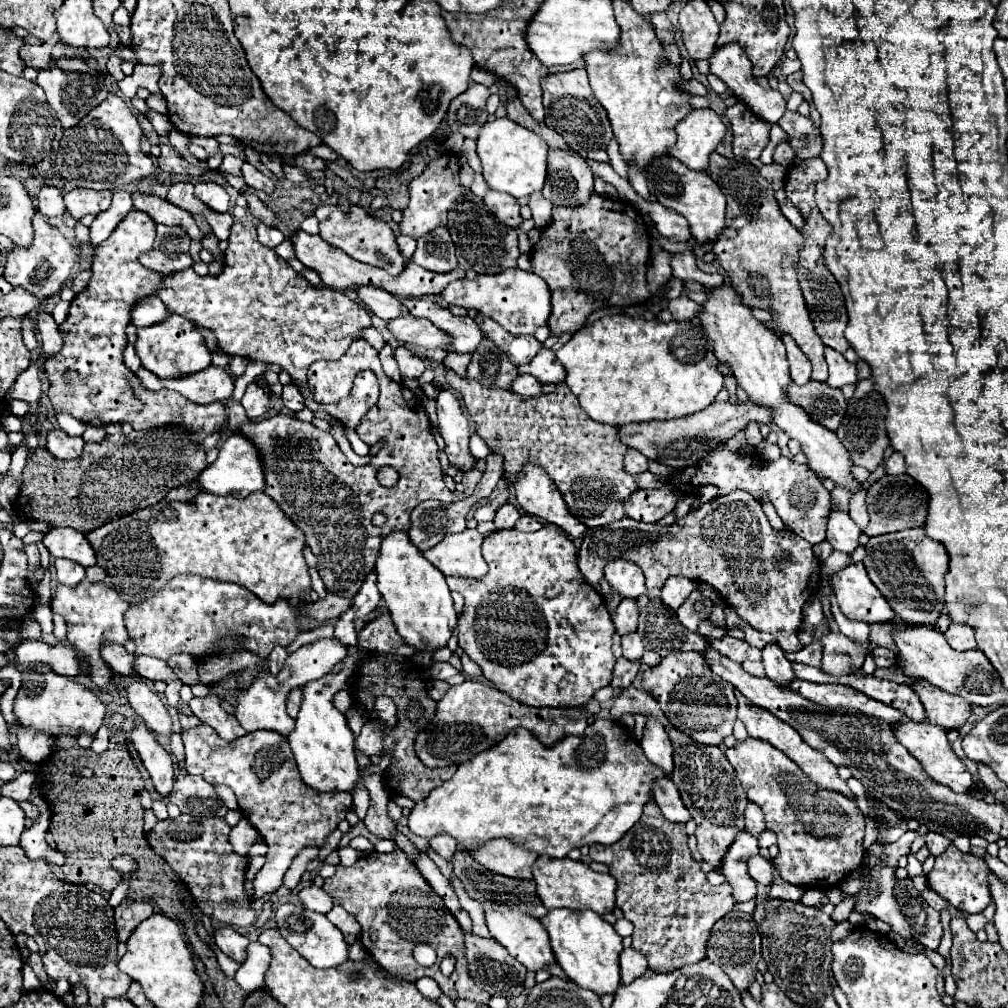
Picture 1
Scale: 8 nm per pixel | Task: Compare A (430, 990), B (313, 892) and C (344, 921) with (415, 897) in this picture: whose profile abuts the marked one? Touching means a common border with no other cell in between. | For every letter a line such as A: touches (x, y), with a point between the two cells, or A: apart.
A: touches (431, 979)
B: touches (328, 894)
C: touches (354, 916)

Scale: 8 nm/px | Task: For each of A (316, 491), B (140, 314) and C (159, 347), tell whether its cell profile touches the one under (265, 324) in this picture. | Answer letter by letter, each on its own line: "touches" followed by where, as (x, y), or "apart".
A: touches (332, 360)
B: touches (162, 303)
C: touches (185, 318)

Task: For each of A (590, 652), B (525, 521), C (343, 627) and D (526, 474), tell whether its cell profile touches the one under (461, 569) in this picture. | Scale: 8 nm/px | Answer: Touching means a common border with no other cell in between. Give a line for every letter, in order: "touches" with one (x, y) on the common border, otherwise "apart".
A: touches (484, 560)
B: apart
C: apart
D: apart

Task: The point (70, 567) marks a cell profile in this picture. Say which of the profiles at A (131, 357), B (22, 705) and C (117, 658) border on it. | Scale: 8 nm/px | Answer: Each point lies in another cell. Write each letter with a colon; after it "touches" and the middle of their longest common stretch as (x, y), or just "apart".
A: apart
B: apart
C: apart

